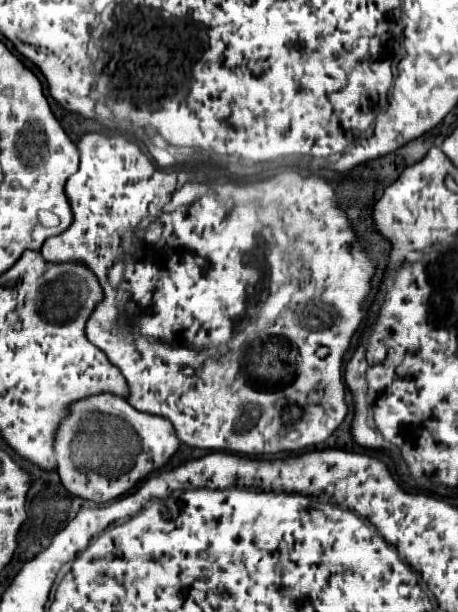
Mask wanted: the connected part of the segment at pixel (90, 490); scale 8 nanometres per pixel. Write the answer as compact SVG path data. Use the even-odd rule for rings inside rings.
M96 394L72 402L54 436L56 466L64 488L98 504L120 498L150 472L162 468L178 444L166 418L138 412L116 394Z

